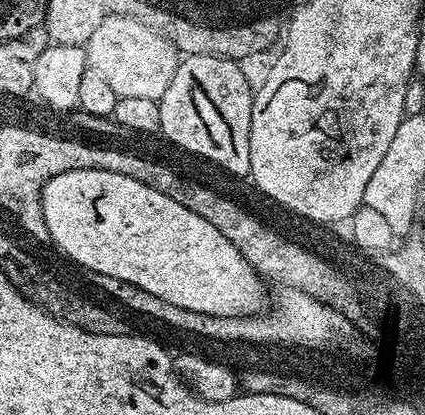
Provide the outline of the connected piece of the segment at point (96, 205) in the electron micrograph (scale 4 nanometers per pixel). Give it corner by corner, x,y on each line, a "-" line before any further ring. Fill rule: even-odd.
100,170
68,171
62,175
48,180
42,190
42,204
44,220
47,221
48,232
51,233
53,245
57,248
69,251
74,257
80,259
80,266
88,265
95,269
105,271
106,274
115,274
120,278
130,279
131,282
137,282
139,287
150,292
153,296
158,296
161,300
166,300
169,304
174,304
178,308
192,312
200,312
204,316
214,317
248,317
250,314
258,314
264,310
268,302
268,294
262,287
263,279
259,271
254,270
240,256
236,246
231,243
217,228
208,224
203,217
196,215
191,209
182,204
176,203
171,197
150,188
147,184
134,180
129,176
121,175
120,172
106,172

